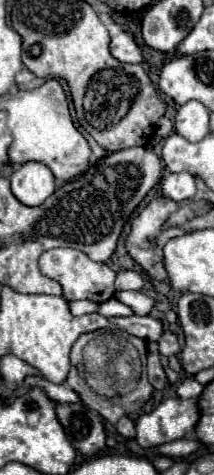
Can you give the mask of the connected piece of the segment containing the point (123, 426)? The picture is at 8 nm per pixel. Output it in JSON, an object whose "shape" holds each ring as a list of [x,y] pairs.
{"shape":[[[120,418],[120,422],[116,424],[118,434],[122,434],[124,438],[134,438],[136,430],[134,430],[134,422],[130,418]]]}

